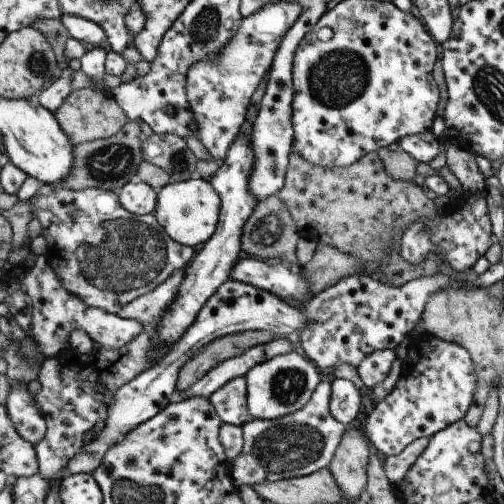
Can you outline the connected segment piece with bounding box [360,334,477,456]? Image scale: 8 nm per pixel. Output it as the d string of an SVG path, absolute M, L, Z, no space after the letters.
M423 334L418 338L412 337L410 348L404 360L399 361L398 369L401 372L400 379L392 392L386 396L386 399L365 411L360 420L364 438L372 443L374 450L382 452L384 456L401 454L408 444L423 437L430 438L450 424L463 420L473 404L474 392L476 392L477 375L468 350L436 336Z

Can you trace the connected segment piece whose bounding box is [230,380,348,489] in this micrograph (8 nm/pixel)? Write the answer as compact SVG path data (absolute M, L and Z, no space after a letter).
M322 380L308 403L297 412L272 420L253 418L243 424L244 448L231 461L233 484L243 489L260 482L307 476L327 468L348 429L330 412L331 394L331 382Z

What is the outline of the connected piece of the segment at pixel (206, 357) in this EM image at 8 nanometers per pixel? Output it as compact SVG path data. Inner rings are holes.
M246 330L239 334L228 334L216 338L182 366L176 393L188 390L192 384L196 384L200 378L206 376L210 370L224 360L240 356L250 348L271 342L274 337L273 333L267 331Z

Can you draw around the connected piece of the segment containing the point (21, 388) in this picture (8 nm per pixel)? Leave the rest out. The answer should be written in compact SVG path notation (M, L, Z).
M14 384L7 394L7 414L18 435L33 446L46 436L47 425L39 406L28 394L27 384Z

